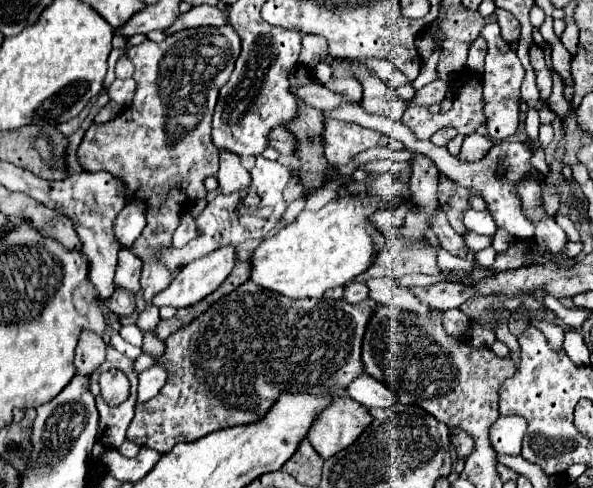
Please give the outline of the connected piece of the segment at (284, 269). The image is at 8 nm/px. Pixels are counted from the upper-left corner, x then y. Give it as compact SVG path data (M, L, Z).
M365 192L363 194L347 194L339 200L329 202L323 210L319 212L309 212L303 210L299 218L283 228L277 230L277 234L265 238L251 254L251 282L265 288L273 290L279 294L285 294L287 298L323 298L323 292L335 286L345 286L359 274L363 274L373 258L373 240L367 234L367 230L375 228L369 222L369 214L379 210L379 202L375 198L369 198Z

